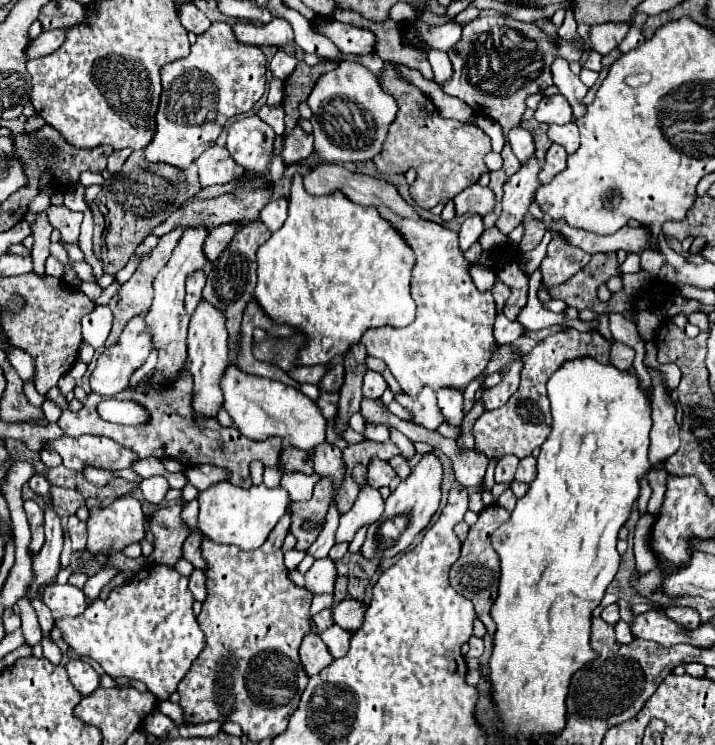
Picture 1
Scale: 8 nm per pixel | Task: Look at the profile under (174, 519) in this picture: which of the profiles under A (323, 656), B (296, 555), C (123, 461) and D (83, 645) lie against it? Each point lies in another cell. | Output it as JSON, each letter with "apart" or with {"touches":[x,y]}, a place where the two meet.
{"A":"apart","B":"apart","C":"apart","D":{"touches":[160,563]}}

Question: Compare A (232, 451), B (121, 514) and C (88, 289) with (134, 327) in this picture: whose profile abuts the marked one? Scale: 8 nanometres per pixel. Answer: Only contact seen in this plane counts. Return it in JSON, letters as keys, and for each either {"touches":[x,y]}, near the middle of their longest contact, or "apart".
{"A":{"touches":[98,394]},"B":"apart","C":"apart"}

